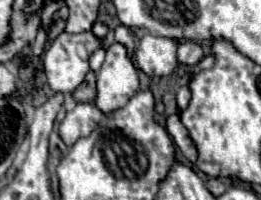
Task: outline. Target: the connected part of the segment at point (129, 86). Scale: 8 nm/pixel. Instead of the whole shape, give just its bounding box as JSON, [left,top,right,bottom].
[98,43,138,113]

